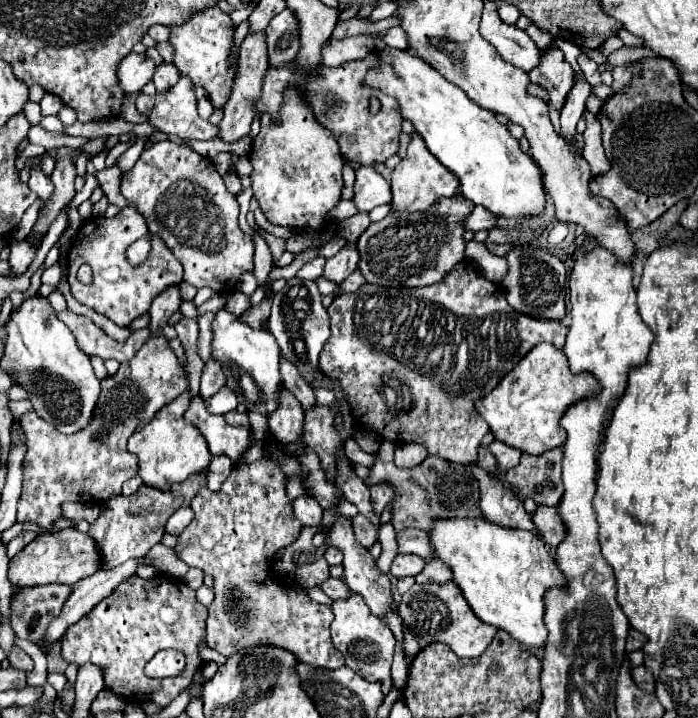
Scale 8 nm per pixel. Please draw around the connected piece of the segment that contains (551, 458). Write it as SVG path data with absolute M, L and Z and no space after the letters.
M562 447L544 451L542 455L522 453L520 465L506 473L506 481L524 497L542 505L558 505L562 497L560 481Z

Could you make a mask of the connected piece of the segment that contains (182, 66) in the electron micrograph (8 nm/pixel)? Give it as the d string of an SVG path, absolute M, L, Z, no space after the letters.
M206 7L198 13L194 13L194 17L190 17L190 21L182 23L182 25L172 25L170 27L170 45L174 47L174 65L178 67L178 71L182 75L192 77L192 81L196 85L202 85L206 89L208 99L212 101L214 107L222 109L224 103L228 101L230 95L230 87L232 87L232 79L236 73L236 65L230 65L230 45L232 45L232 21L230 17L220 11L218 7Z

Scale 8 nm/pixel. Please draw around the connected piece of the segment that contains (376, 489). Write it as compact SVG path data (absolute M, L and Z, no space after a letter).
M372 485L370 495L372 495L374 511L382 513L384 507L388 505L388 501L394 497L394 489L390 489L390 485Z

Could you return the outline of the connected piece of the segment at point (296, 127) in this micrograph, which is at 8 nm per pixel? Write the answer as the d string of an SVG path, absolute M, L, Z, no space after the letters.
M290 89L286 93L286 101L282 101L280 121L274 121L270 115L262 115L262 129L254 137L252 153L248 155L254 167L250 179L254 195L264 211L266 219L274 225L292 225L292 227L324 227L326 211L330 211L340 201L342 183L342 153L334 137L330 137L328 129L322 129L314 115L310 113L310 105L302 105L302 97L298 97L298 89Z

